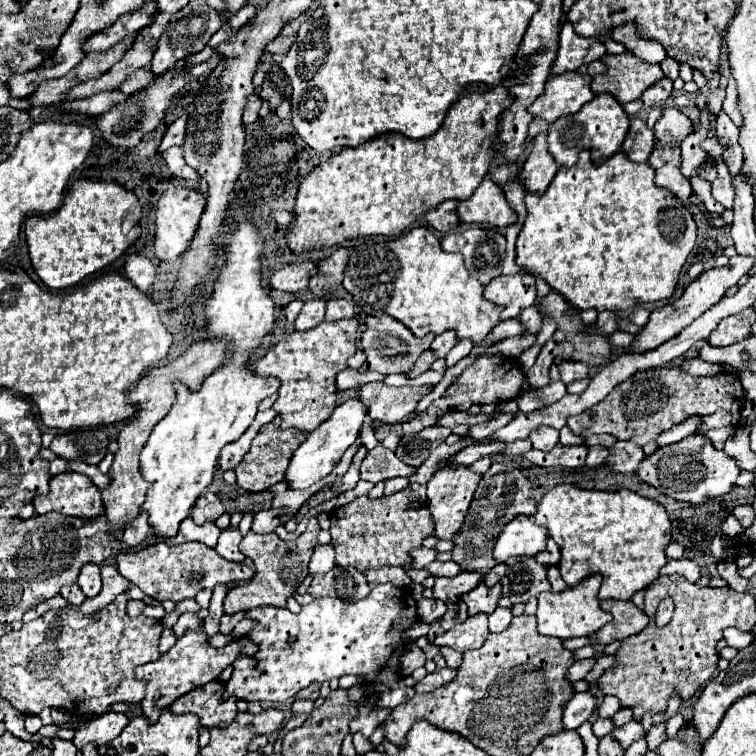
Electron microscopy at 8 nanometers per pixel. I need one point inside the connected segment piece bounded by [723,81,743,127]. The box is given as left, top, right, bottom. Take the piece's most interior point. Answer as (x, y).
(729, 107)

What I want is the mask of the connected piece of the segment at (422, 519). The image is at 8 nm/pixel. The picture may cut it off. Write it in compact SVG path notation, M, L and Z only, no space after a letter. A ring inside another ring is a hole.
M409 484L406 488L395 493L399 507L393 499L381 497L381 499L369 499L369 497L355 497L351 503L335 509L329 513L331 517L331 545L335 547L335 561L341 567L355 567L361 573L373 567L383 567L383 565L399 565L409 569L411 567L411 557L409 551L415 547L421 547L421 541L429 535L433 535L433 521L431 513L427 509L426 485L423 485L425 501L423 505L415 503L415 507L409 507L409 499L405 501L403 497L407 495L419 495L421 484Z

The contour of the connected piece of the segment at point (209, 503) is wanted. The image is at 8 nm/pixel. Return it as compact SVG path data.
M211 491L203 493L199 497L199 501L195 503L195 509L191 511L191 519L197 523L197 525L203 525L205 521L215 521L217 517L221 517L225 513L225 507L223 503L219 501L219 497Z

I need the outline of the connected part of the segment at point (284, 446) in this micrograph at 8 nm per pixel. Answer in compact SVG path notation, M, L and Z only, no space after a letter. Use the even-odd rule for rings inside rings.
M265 425L259 435L253 439L253 445L247 453L247 457L235 467L235 475L237 475L237 485L245 491L265 491L271 485L283 481L283 469L287 469L289 459L293 455L293 451L297 449L297 439L303 441L307 435L303 435L297 429L273 429L271 425ZM257 485L257 487L255 487ZM263 485L263 487L261 487Z

